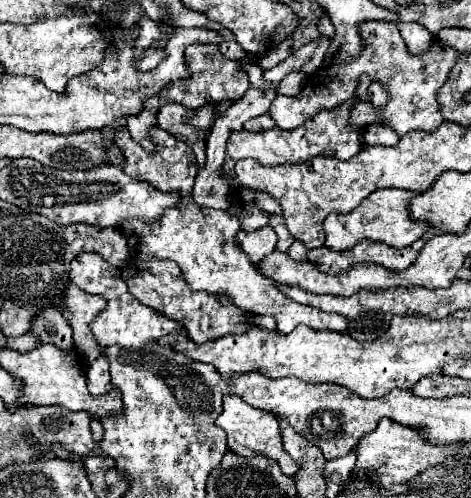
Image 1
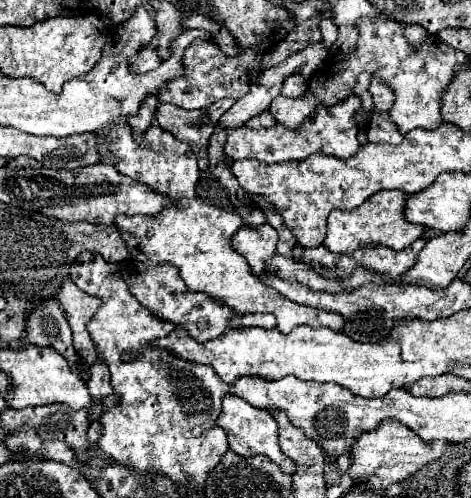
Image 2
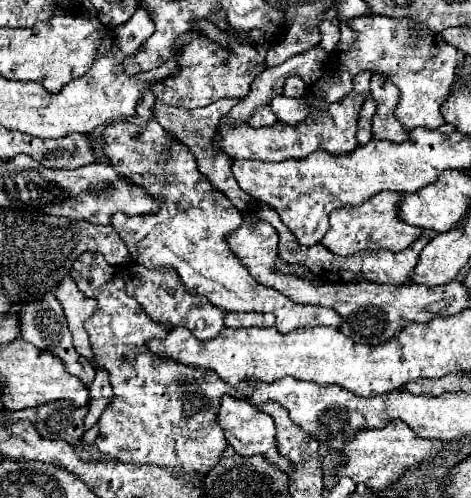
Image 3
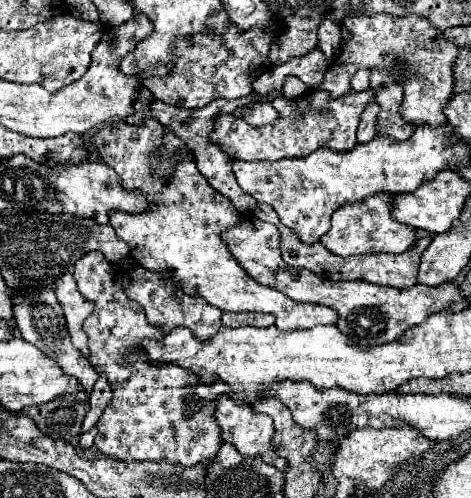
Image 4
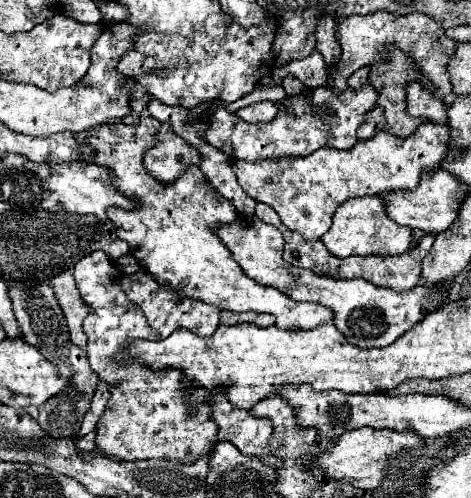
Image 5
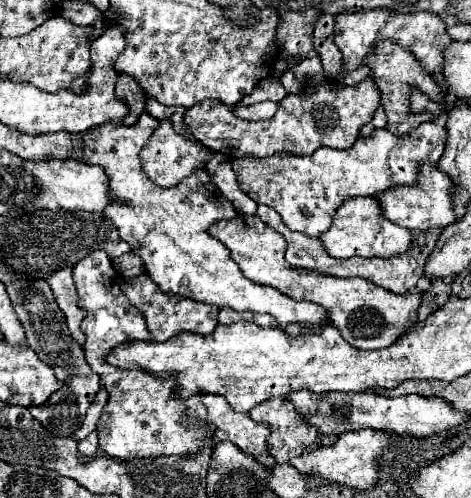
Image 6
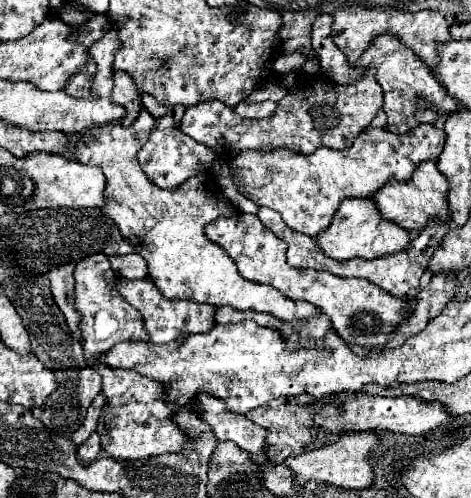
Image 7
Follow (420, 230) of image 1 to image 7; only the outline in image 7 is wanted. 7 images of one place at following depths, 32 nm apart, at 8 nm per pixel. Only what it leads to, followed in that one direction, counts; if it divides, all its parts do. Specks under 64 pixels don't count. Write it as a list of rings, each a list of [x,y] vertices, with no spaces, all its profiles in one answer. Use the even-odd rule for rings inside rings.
[[[370,198],[342,200],[340,208],[336,210],[336,216],[332,216],[332,224],[314,240],[316,240],[316,248],[324,256],[334,260],[352,260],[352,258],[374,260],[386,254],[402,252],[410,244],[408,232],[402,230],[398,224],[384,220]]]

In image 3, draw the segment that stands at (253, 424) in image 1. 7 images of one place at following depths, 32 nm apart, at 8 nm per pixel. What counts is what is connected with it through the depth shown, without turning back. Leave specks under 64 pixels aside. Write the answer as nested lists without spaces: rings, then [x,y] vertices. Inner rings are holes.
[[[224,394],[224,396],[220,398],[220,410],[218,410],[216,420],[218,420],[218,424],[220,424],[222,430],[224,430],[226,442],[228,442],[240,456],[260,454],[260,456],[264,456],[270,464],[276,464],[282,472],[288,472],[288,470],[292,468],[290,460],[284,458],[284,456],[280,456],[280,452],[278,452],[278,448],[276,448],[276,438],[274,438],[274,436],[276,436],[276,426],[274,426],[274,420],[272,420],[268,414],[256,410],[250,402],[244,402],[244,400],[238,400],[238,398],[234,398],[234,396]]]

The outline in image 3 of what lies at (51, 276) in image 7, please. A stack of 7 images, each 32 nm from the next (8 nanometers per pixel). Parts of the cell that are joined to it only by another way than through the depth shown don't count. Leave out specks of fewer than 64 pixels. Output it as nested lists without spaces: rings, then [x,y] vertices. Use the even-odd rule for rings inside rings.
[[[64,276],[55,290],[55,296],[60,300],[66,320],[68,320],[68,328],[72,332],[72,342],[74,348],[88,360],[92,360],[92,348],[90,348],[90,340],[88,334],[84,330],[84,322],[92,316],[92,312],[96,310],[96,300],[86,298],[80,290],[72,276]]]

